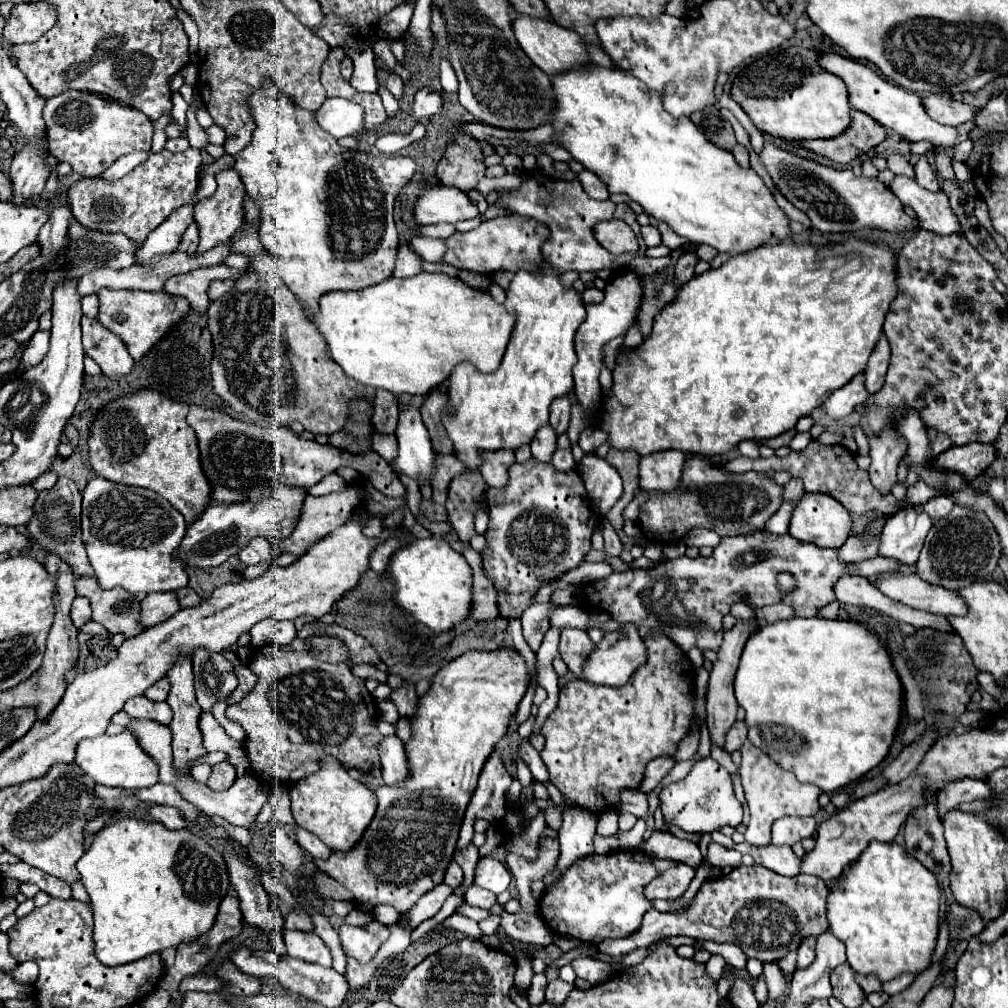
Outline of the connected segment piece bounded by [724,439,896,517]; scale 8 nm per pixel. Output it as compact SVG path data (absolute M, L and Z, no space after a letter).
M816 439L804 449L804 451L792 451L786 457L758 457L758 459L748 459L748 457L736 457L730 459L724 465L724 471L730 473L746 473L746 471L788 471L794 479L802 479L804 489L812 493L826 493L840 501L852 515L864 515L868 511L880 511L884 515L894 515L896 513L896 499L892 495L882 495L878 489L874 489L868 471L860 469L854 461L854 453L850 453L842 445L822 445Z

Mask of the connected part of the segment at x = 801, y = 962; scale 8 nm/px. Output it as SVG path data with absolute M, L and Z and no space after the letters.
M804 937L798 947L798 967L808 967L816 957L816 937Z

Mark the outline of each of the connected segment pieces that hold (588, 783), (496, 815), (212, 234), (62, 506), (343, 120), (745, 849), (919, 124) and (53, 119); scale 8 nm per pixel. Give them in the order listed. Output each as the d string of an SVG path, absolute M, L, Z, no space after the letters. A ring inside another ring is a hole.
M660 629L646 635L644 639L648 659L630 681L622 687L609 687L602 685L588 685L582 679L572 679L560 689L560 703L556 711L550 713L542 727L542 735L546 739L546 745L540 753L542 761L548 767L550 781L562 791L566 799L572 799L580 809L602 813L612 811L618 801L618 793L622 789L636 789L640 787L640 781L644 777L644 767L648 761L662 757L662 755L674 755L678 741L688 733L690 717L692 717L692 681L694 681L694 669L690 659L670 637L666 637ZM598 799L604 801L604 805L598 805Z
M492 751L488 761L484 763L478 787L466 809L466 817L464 817L464 823L460 829L460 839L456 845L458 849L466 847L472 841L472 835L474 835L472 825L476 819L488 819L494 823L504 817L506 803L502 797L508 791L510 783L512 783L512 777L504 769L502 757L496 751Z
M226 169L226 171L220 171L216 175L216 181L218 181L216 193L202 199L202 201L198 201L196 207L194 207L194 221L200 229L200 245L198 245L200 253L206 251L206 249L216 247L218 243L228 241L244 221L246 189L244 189L244 183L242 183L240 175L234 169Z
M60 477L52 489L38 493L34 513L26 529L30 533L32 543L40 545L46 553L58 553L58 557L62 557L62 561L66 561L76 575L94 575L90 561L86 557L84 543L80 539L80 501L82 495L76 483L68 477Z
M334 97L326 99L324 105L316 111L316 121L324 131L342 139L364 131L364 109L358 103Z
M714 831L712 833L712 841L724 845L724 847L730 847L734 851L740 851L742 855L750 855L758 865L778 873L778 875L786 875L786 877L794 877L800 873L800 861L798 857L794 855L794 851L790 849L790 845L764 845L764 847L756 847L756 845L750 845L750 843L732 843L730 837L724 837L722 833Z
M822 53L820 57L820 65L838 75L846 87L848 87L848 95L850 95L850 105L870 117L874 117L874 121L878 121L880 125L886 125L886 129L892 129L896 135L900 135L902 139L914 143L914 141L930 141L934 145L934 149L944 149L950 151L960 143L960 135L956 131L956 127L948 127L948 125L940 125L936 123L924 109L922 99L912 93L906 91L902 87L896 87L888 81L884 81L880 75L876 75L870 67L858 63L858 61L850 61L846 57L840 57L836 53Z
M64 91L46 99L44 121L48 127L46 135L50 151L60 161L70 163L72 169L82 177L94 177L102 173L118 157L132 151L150 151L154 135L152 123L142 111L88 91Z

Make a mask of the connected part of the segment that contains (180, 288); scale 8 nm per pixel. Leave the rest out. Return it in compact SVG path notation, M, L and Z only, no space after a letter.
M218 265L218 267L208 267L208 269L196 269L184 275L174 275L166 281L166 293L186 297L190 305L196 311L206 311L208 309L208 285L214 279L238 279L242 275L248 275L248 269L232 269L228 265Z

